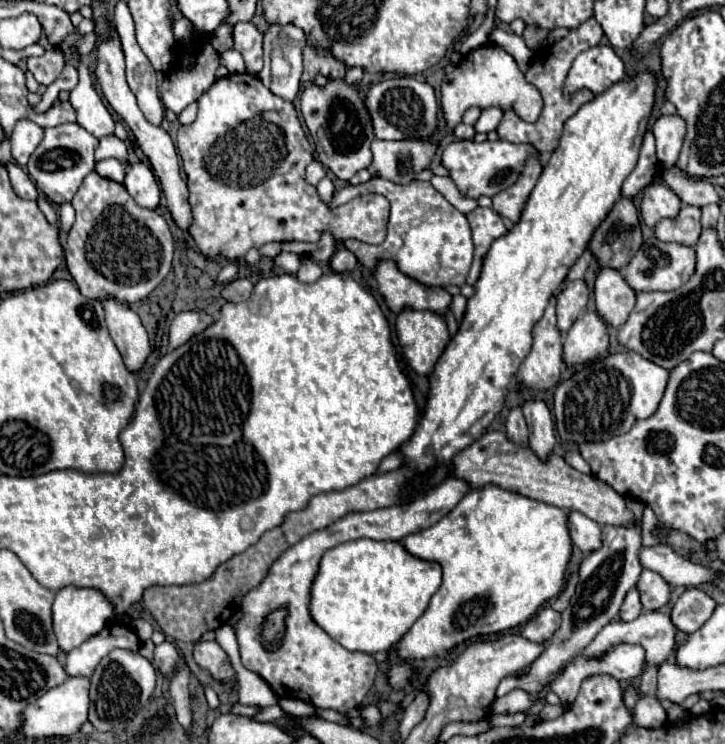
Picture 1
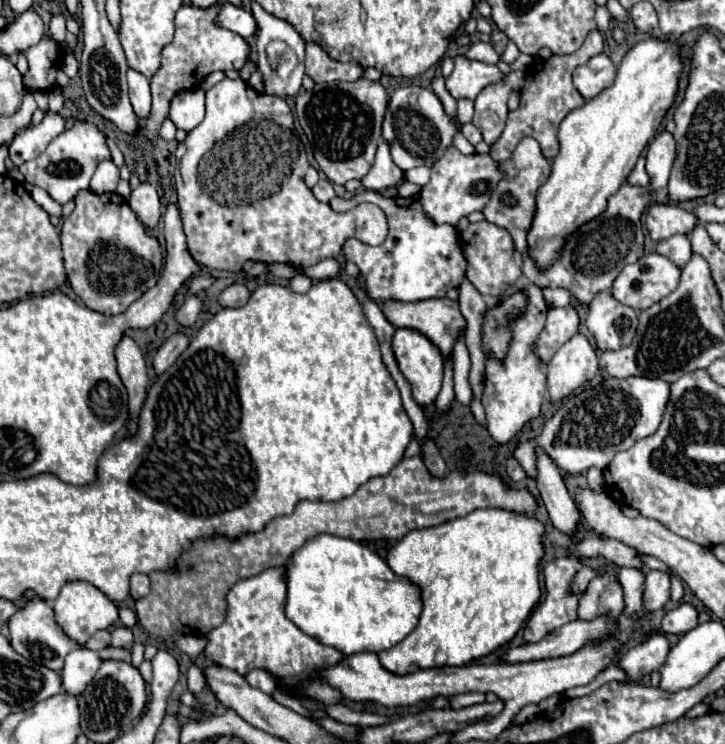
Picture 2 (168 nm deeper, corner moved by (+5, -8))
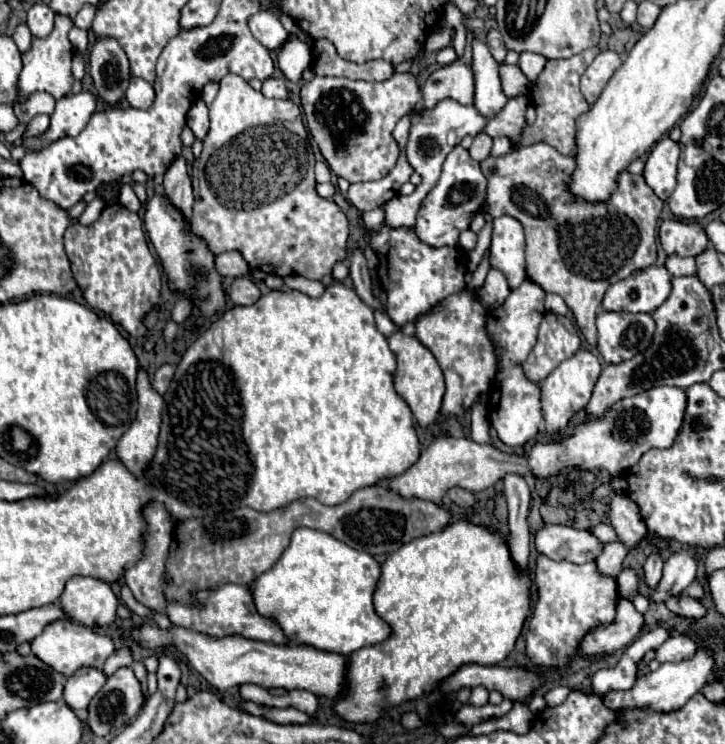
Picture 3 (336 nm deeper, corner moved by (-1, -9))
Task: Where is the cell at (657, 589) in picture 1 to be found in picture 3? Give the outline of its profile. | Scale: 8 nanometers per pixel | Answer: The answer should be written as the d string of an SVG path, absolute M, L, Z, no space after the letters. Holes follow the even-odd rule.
M693 552L671 554L665 560L661 582L651 590L651 602L661 604L667 602L671 596L681 594L695 580L695 574L697 574L697 560Z

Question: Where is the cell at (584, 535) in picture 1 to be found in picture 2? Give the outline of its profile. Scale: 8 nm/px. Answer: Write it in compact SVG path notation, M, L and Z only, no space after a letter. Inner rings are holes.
M537 451L537 469L537 489L553 525L563 533L573 535L577 523L581 521L581 515L559 475L557 465L543 451Z

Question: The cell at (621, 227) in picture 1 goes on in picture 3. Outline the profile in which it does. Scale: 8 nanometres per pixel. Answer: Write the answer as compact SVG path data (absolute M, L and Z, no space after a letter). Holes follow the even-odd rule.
M537 142L531 146L515 148L505 156L489 156L481 162L483 174L489 178L489 216L513 216L521 222L527 238L525 246L525 260L527 260L527 276L529 280L537 282L545 292L555 292L565 298L567 306L573 310L575 320L585 334L587 342L595 346L597 330L595 330L595 316L601 310L603 296L607 288L635 270L647 268L655 264L657 246L655 246L655 230L657 220L663 208L663 202L653 194L647 186L643 176L633 176L629 172L621 172L619 186L613 196L605 204L589 204L577 202L571 198L567 184L571 180L571 172L575 168L573 156L563 156L555 148L545 142Z

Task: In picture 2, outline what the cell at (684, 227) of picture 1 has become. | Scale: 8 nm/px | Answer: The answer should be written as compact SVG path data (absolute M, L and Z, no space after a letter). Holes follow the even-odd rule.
M673 235L661 243L657 243L657 253L671 259L675 265L683 267L691 259L691 243L687 235Z

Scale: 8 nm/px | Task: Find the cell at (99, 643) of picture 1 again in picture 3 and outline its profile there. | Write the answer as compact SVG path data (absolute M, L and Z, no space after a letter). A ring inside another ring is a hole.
M93 666L79 668L65 682L65 692L63 692L65 702L73 710L87 708L89 702L91 702L91 698L93 698L93 694L97 694L97 690L101 690L101 686L105 684L105 678L107 676L99 668L93 668Z

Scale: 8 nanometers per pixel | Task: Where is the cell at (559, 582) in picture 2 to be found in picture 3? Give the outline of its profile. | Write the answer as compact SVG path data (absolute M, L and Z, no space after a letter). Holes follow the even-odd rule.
M545 556L537 558L535 566L537 600L529 620L527 632L527 656L543 668L565 668L567 658L577 654L577 642L593 626L609 624L615 620L617 606L617 584L613 578L597 574L595 562L571 564L553 562Z

